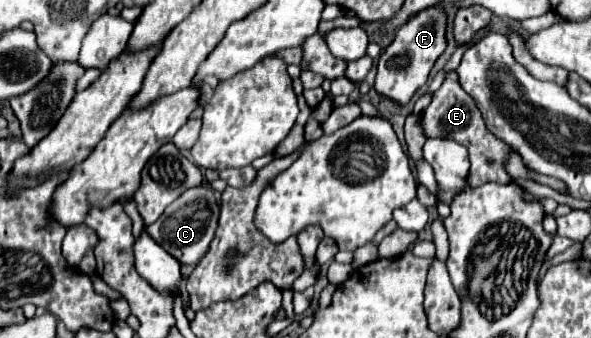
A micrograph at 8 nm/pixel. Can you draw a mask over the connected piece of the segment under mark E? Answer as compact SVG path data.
M449 71L443 85L435 91L431 105L423 113L423 127L425 127L427 137L447 137L447 139L453 139L459 145L467 147L469 161L471 161L471 173L467 177L467 183L471 187L479 187L487 181L495 181L495 183L503 183L503 185L513 181L511 175L507 173L505 165L507 165L509 155L515 151L505 141L499 141L499 137L495 137L487 129L483 115L479 113L475 101L459 85L459 77L455 71Z

